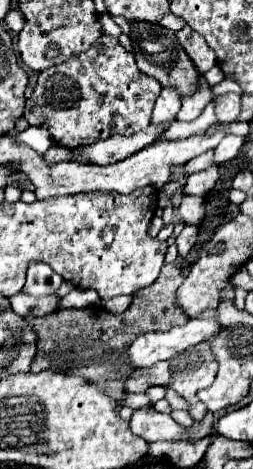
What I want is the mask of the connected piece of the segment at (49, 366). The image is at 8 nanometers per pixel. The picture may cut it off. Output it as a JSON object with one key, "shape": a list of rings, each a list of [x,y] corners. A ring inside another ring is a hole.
{"shape":[[[166,263],[156,283],[152,283],[152,287],[146,287],[144,291],[136,291],[128,311],[120,315],[108,313],[106,309],[60,309],[44,317],[28,319],[40,335],[32,371],[84,375],[92,383],[104,387],[112,395],[112,399],[126,399],[128,391],[124,389],[124,381],[132,375],[132,367],[122,367],[124,363],[120,361],[126,361],[126,349],[132,345],[132,341],[146,331],[168,331],[170,327],[184,325],[188,321],[184,311],[174,307],[174,295],[182,281],[182,271],[176,265]],[[108,361],[116,363],[110,363],[108,367]]]}

